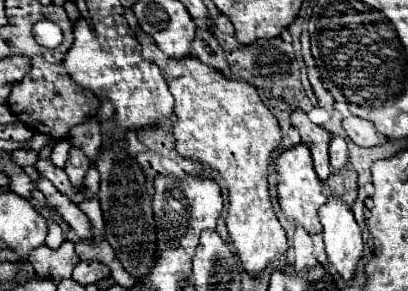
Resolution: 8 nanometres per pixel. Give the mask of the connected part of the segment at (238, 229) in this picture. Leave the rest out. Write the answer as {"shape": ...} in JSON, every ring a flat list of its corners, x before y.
{"shape":[[136,29,136,37,142,45,142,55,160,67,170,93,174,95,176,123,172,133,176,151,182,157,210,165,226,181,230,199,226,225,232,243,238,249,244,269,258,275,270,261,278,259,288,249,286,231,272,209,268,193,268,165,282,139,276,117,262,103,254,85,226,79,220,71,204,65,192,55,182,59,168,57,142,29]]}

